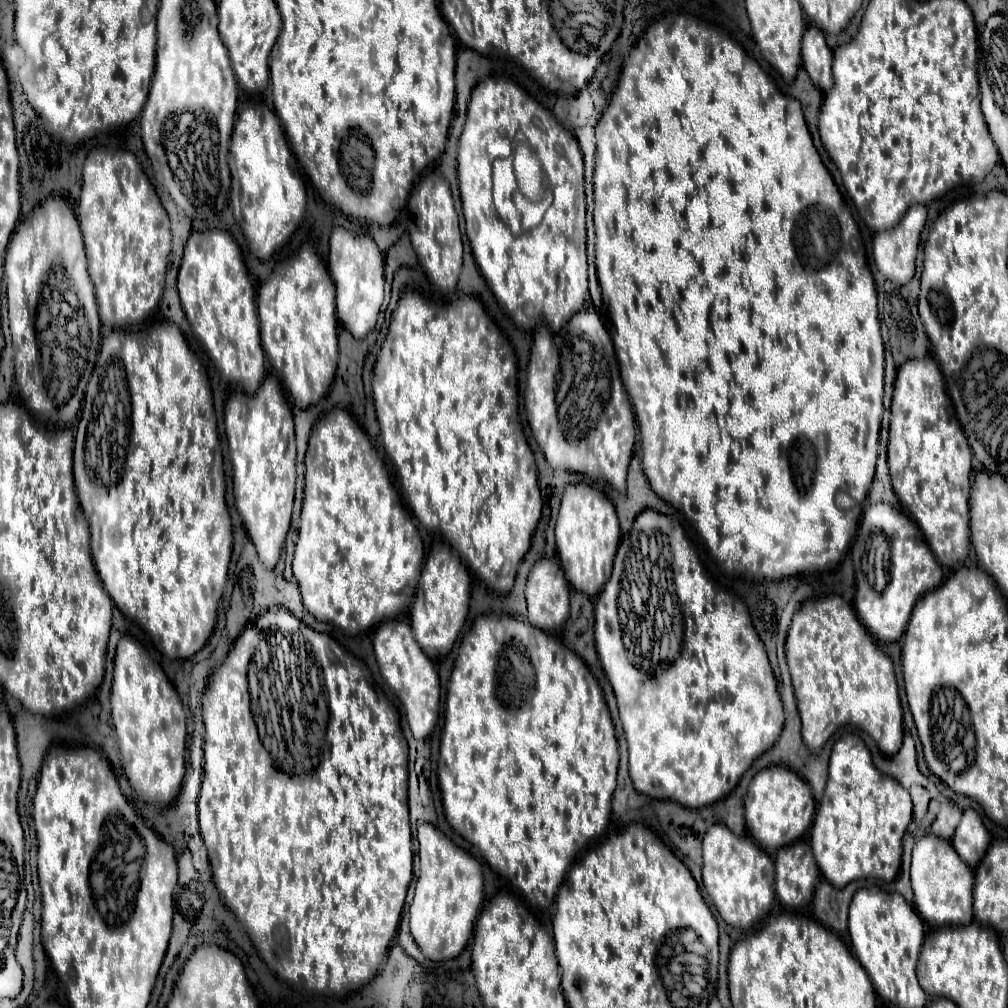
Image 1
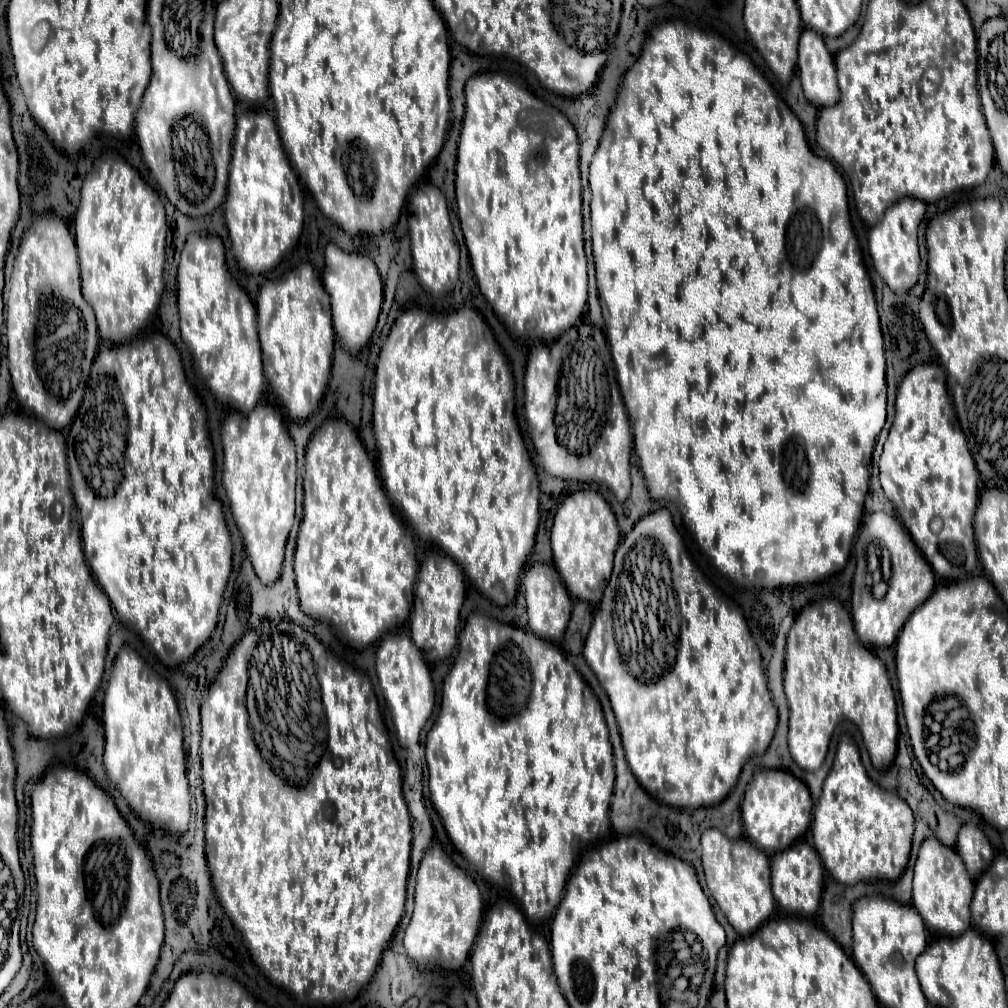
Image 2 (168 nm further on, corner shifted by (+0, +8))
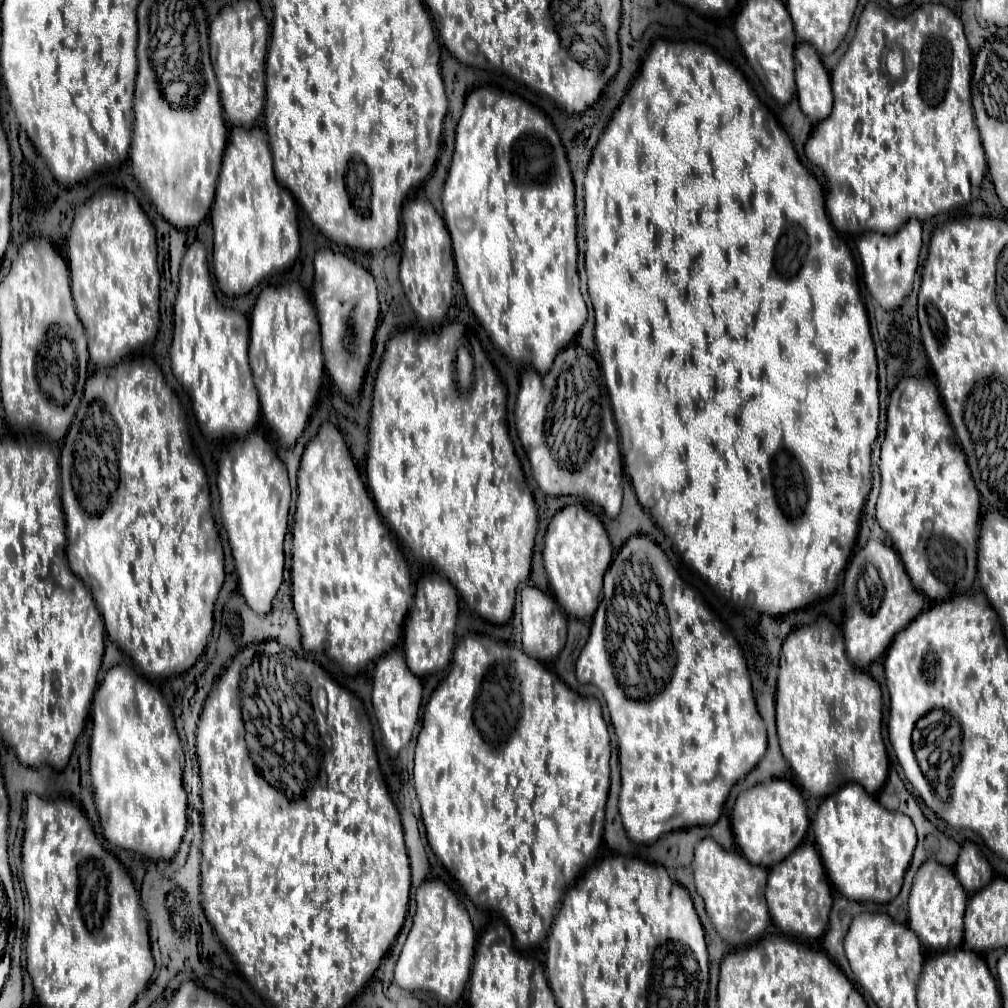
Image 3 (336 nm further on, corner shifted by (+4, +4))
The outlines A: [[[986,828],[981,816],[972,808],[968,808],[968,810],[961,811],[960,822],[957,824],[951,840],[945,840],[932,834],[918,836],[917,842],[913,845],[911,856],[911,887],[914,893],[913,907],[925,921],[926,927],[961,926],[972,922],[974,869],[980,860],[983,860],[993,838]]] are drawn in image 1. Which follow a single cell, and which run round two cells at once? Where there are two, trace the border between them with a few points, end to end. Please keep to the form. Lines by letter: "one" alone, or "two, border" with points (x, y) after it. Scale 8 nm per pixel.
A: two, border (951, 840), (951, 845), (956, 854), (973, 870)

